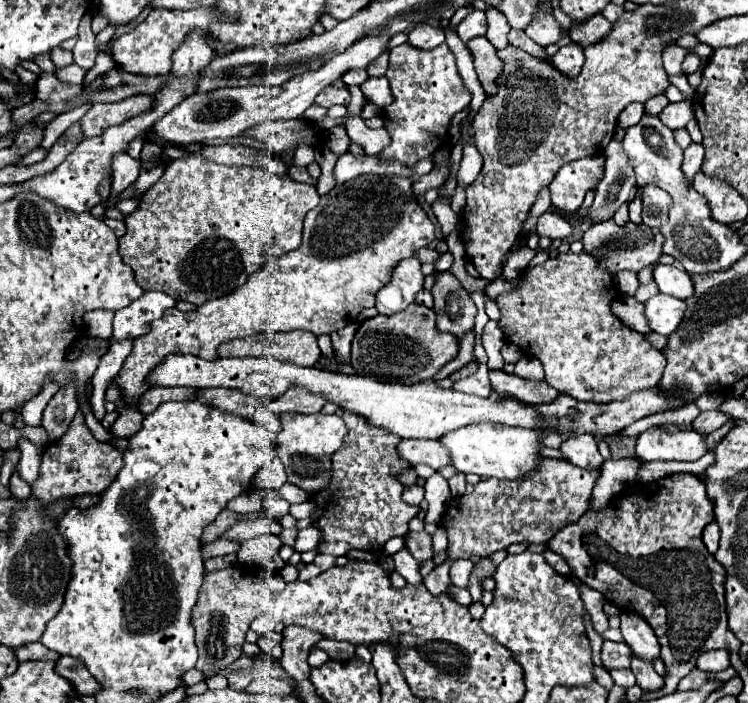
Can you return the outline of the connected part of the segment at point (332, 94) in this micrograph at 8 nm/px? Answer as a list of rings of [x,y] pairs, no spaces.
[[[328,86],[328,88],[324,88],[324,90],[316,96],[316,102],[314,102],[314,104],[324,106],[324,108],[330,108],[330,106],[334,106],[334,104],[344,104],[344,106],[348,106],[348,102],[350,102],[350,90],[348,90],[346,86],[342,86],[342,88]]]

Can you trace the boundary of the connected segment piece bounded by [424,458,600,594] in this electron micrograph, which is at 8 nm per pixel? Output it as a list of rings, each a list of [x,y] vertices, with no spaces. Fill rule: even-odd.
[[[544,458],[538,470],[522,482],[496,478],[480,480],[472,494],[454,498],[442,516],[440,524],[448,532],[448,560],[424,578],[424,586],[430,594],[442,594],[450,582],[450,562],[456,558],[490,556],[514,542],[548,542],[558,530],[576,522],[588,510],[588,500],[598,476],[600,470],[580,470],[566,460]]]

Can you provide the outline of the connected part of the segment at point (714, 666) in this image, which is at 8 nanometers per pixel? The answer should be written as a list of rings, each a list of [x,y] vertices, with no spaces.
[[[710,650],[710,652],[704,652],[698,662],[696,662],[696,668],[704,670],[704,672],[722,672],[730,666],[730,660],[728,660],[728,652],[726,650]]]

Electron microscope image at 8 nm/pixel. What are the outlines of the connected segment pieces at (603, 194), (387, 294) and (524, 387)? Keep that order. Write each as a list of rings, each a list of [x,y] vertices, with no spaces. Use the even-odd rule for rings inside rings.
[[[612,140],[604,150],[606,156],[606,176],[596,190],[596,200],[586,218],[588,220],[608,220],[634,192],[636,176],[632,174],[632,164],[624,154],[622,142]]]
[[[418,258],[402,260],[394,272],[392,280],[378,290],[376,294],[376,310],[380,314],[396,314],[410,306],[416,294],[422,290],[424,276],[420,272]]]
[[[492,370],[490,372],[490,384],[492,390],[502,396],[502,398],[514,398],[524,404],[548,404],[558,396],[558,390],[548,386],[544,380],[542,382],[532,382],[518,378],[514,374],[506,374],[502,370]]]

